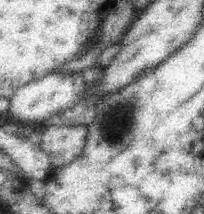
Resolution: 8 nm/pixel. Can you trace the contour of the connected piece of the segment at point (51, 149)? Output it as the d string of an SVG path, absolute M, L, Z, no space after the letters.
M82 125L49 126L41 132L39 146L54 168L67 165L81 155L87 141L87 128Z

